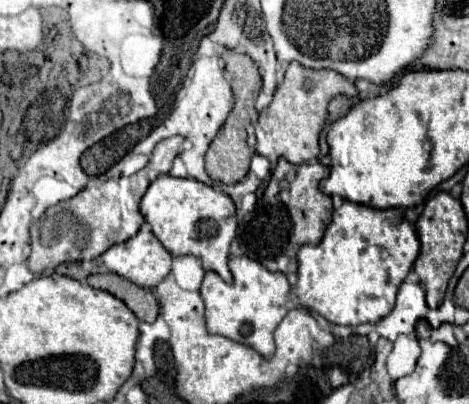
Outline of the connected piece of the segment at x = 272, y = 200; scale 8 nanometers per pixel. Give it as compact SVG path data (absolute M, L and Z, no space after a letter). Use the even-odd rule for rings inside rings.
M280 159L268 181L268 187L256 203L256 209L240 223L238 241L244 255L256 259L270 271L296 273L298 249L308 243L320 243L326 227L332 221L332 199L318 189L320 181L328 175L330 169L318 161L292 165L286 159Z

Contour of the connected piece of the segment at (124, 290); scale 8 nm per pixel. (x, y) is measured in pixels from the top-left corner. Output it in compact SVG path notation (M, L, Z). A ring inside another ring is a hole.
M104 271L104 273L96 273L96 275L88 275L88 285L96 287L96 289L104 289L104 291L112 293L114 297L122 299L140 321L152 323L158 317L160 305L158 305L156 297L148 289L134 285L132 281L128 281L116 273Z

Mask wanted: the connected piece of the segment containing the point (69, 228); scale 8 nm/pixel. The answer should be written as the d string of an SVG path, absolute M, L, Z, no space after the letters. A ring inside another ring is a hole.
M170 137L156 145L148 165L130 177L110 179L102 185L86 187L80 195L60 201L58 205L50 207L44 217L38 219L38 241L32 241L32 253L28 257L28 269L40 275L44 269L54 269L56 265L64 263L66 257L70 261L92 261L100 257L108 247L132 239L144 223L140 213L140 199L150 187L150 183L168 173L172 167L174 157L178 155L178 147L182 145L182 137ZM90 227L90 229L84 229ZM82 241L82 245L78 245Z

